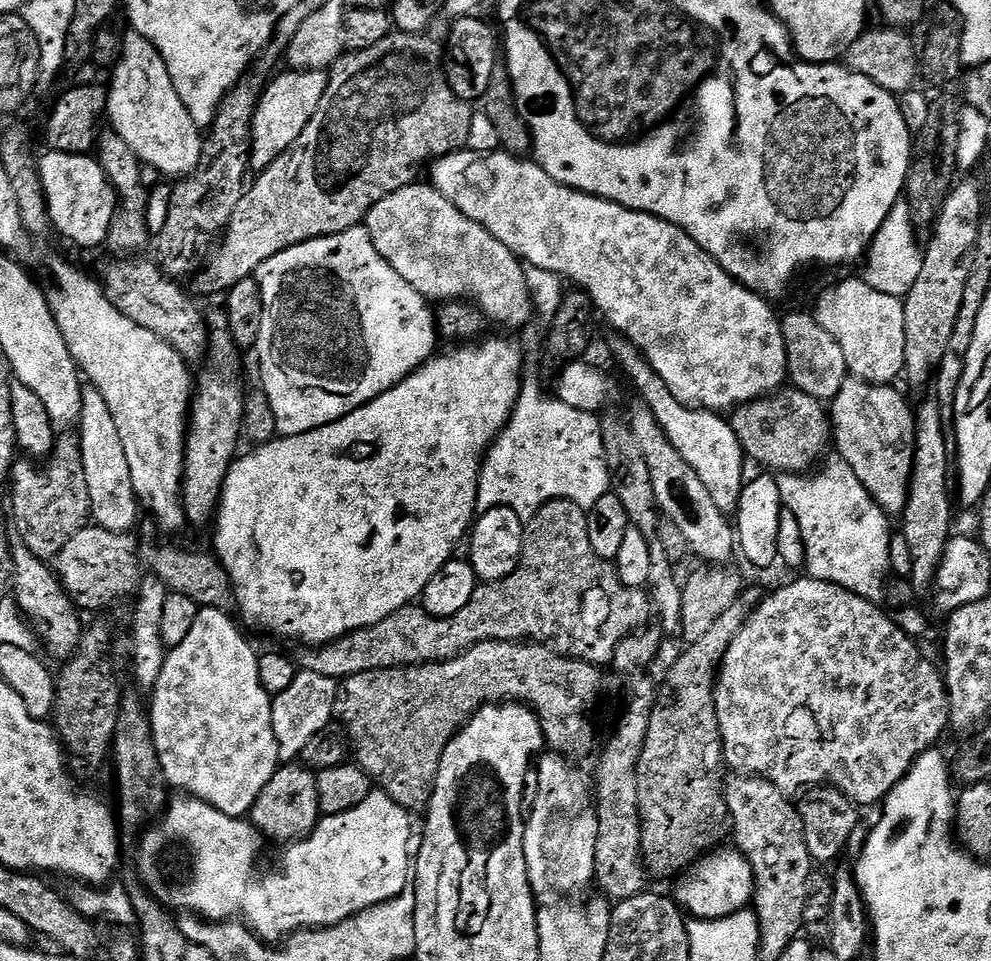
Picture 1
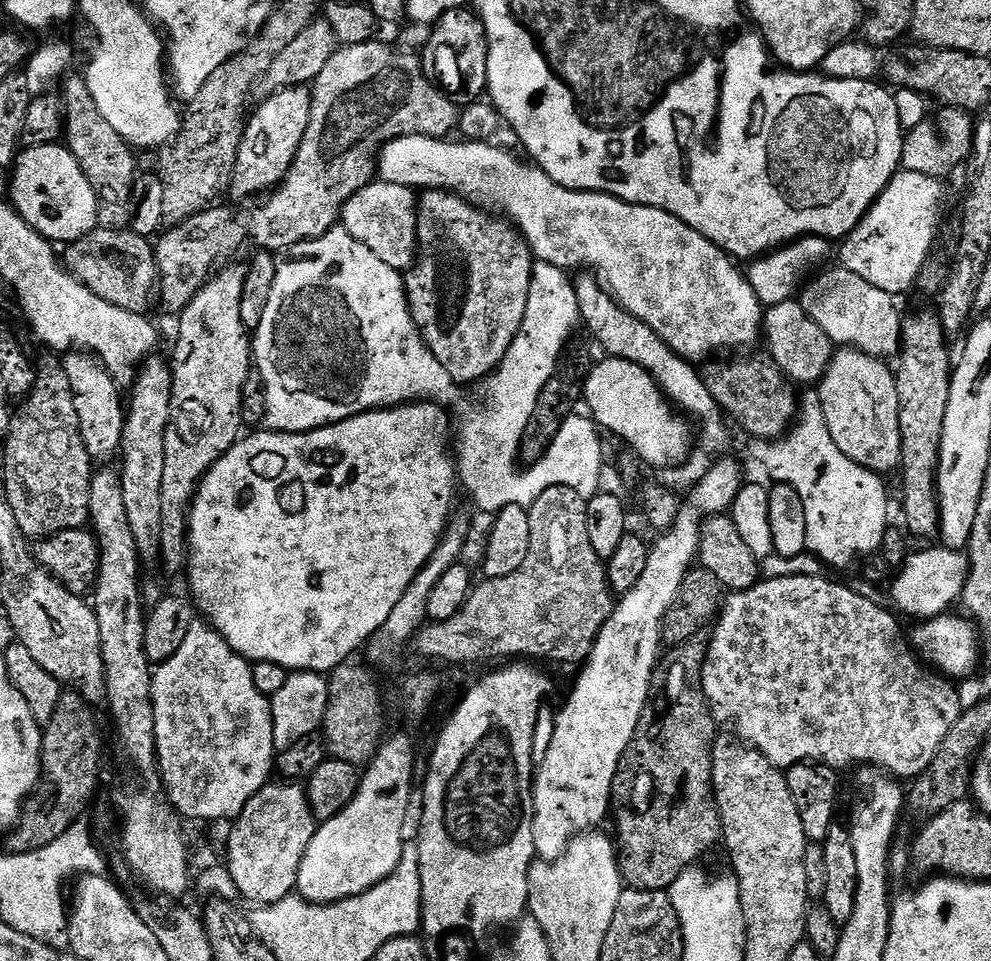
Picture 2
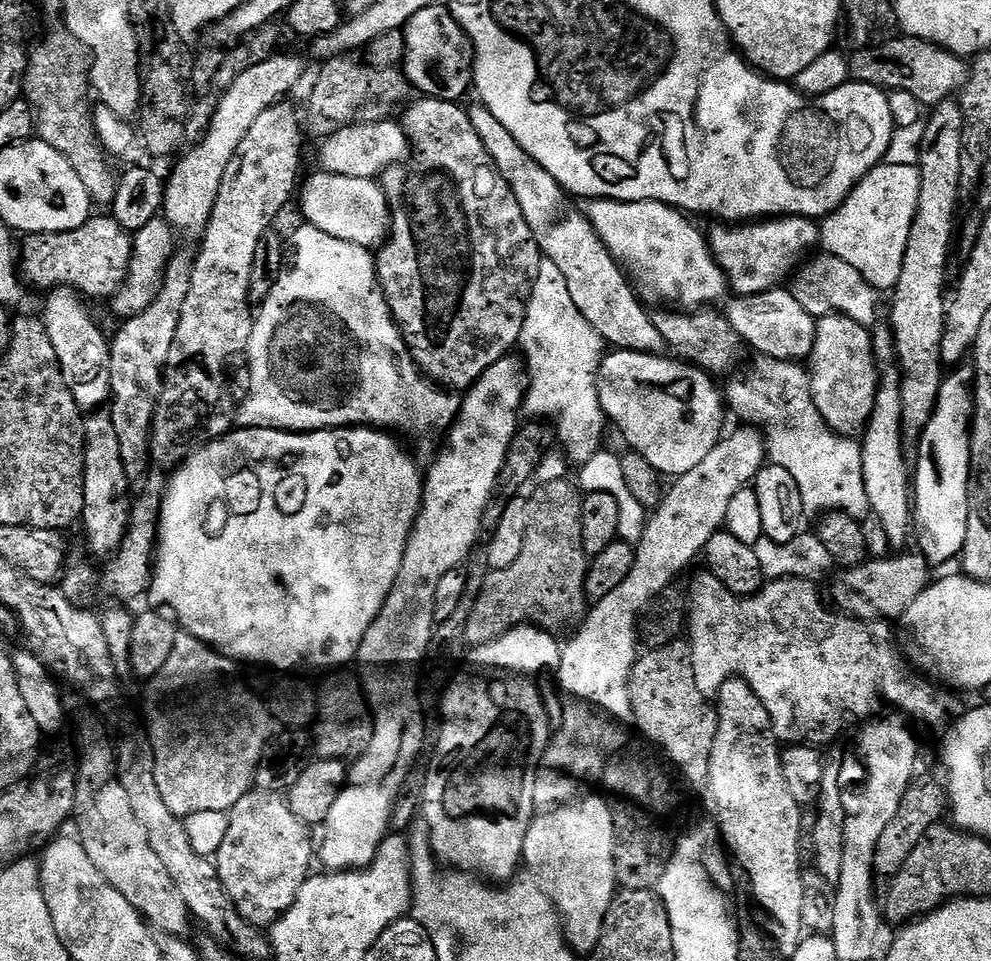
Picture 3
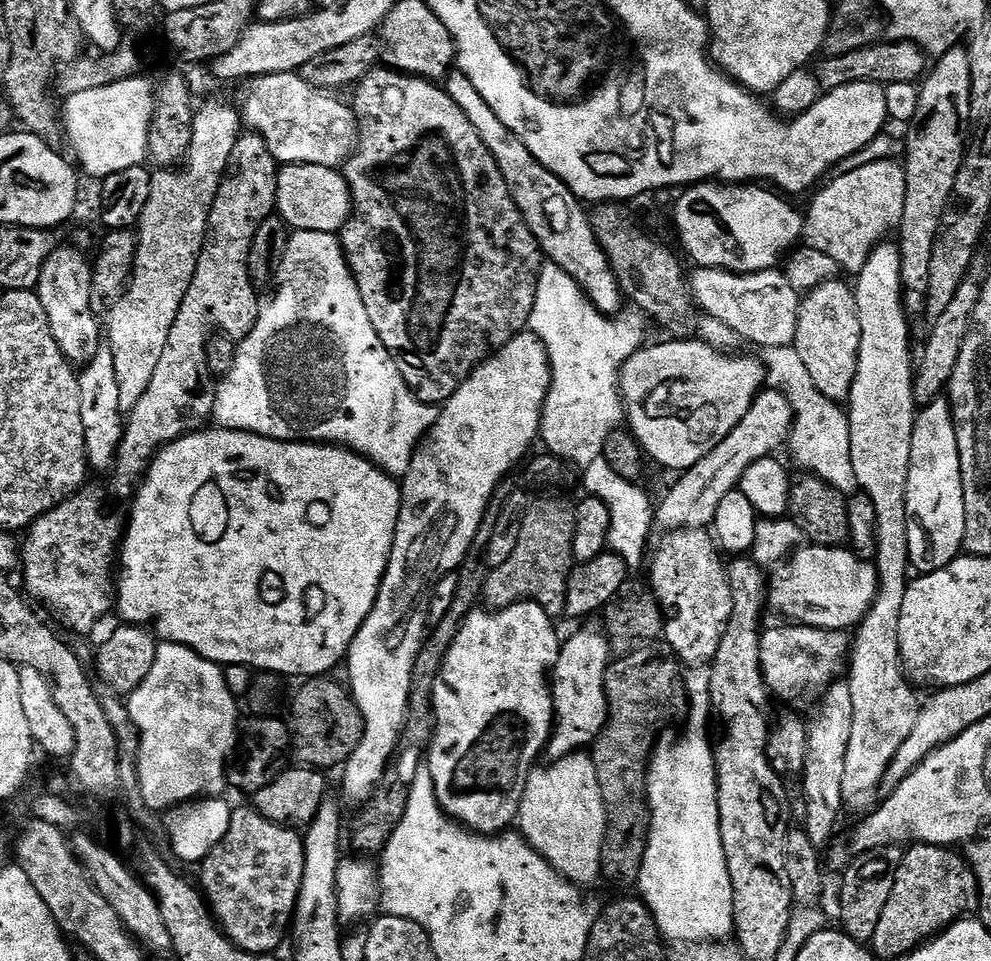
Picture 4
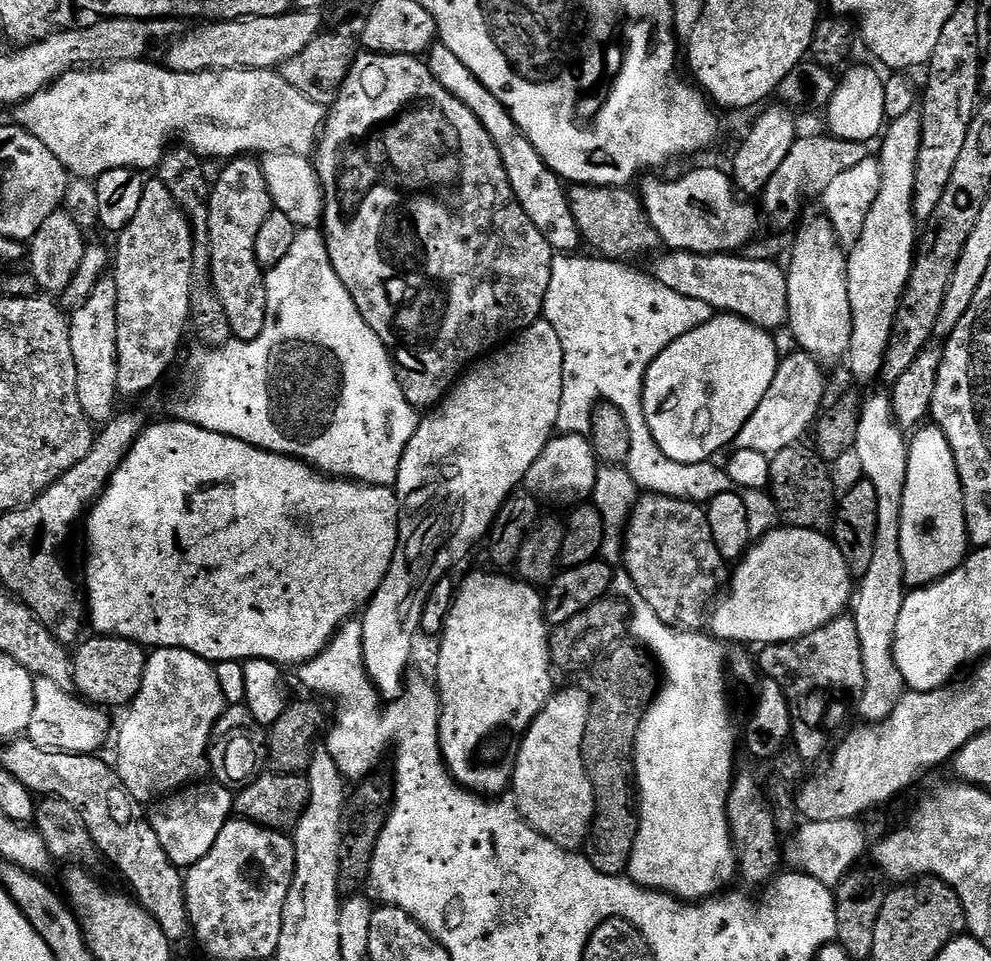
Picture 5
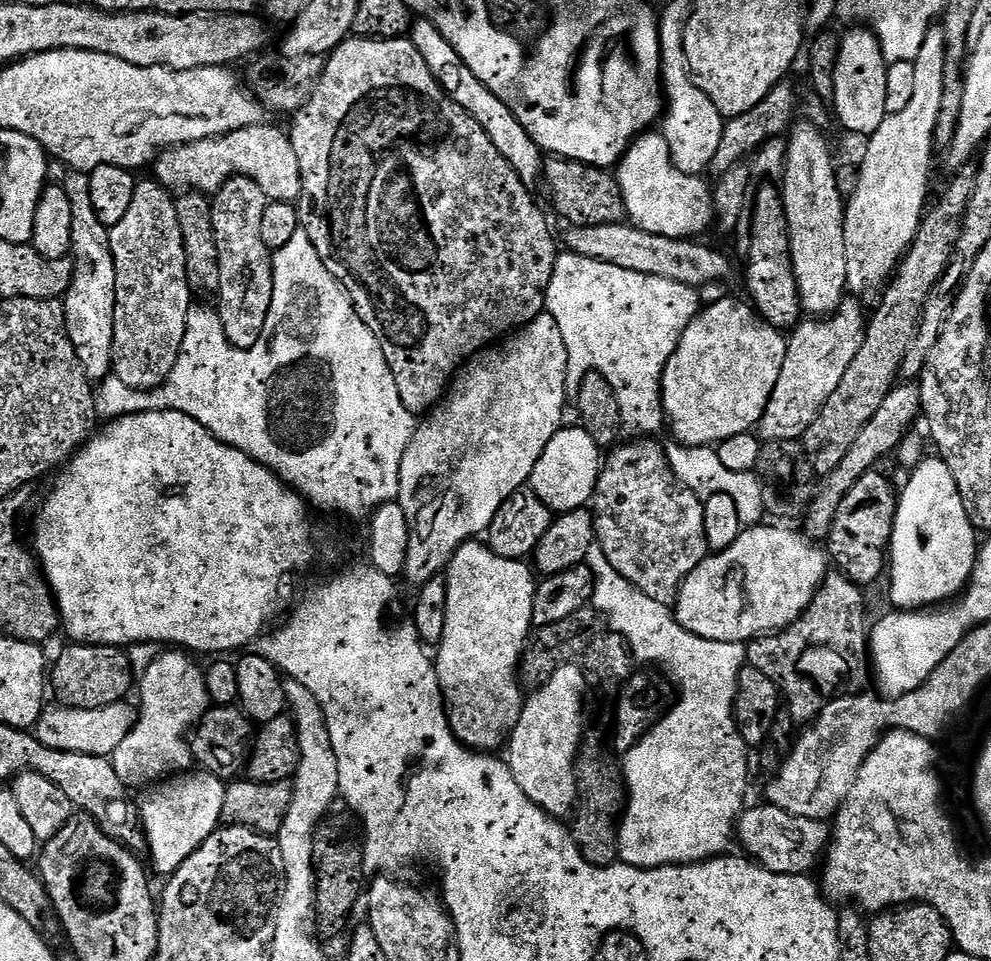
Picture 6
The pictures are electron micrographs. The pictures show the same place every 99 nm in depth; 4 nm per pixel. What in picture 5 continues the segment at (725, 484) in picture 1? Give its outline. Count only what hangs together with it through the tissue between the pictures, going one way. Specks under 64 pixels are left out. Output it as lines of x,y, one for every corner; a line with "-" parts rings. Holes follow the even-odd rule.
439,42
433,44
426,53
426,63
430,74
434,74
438,86
454,94
454,98
458,98
458,102
462,102
462,106
466,106
466,110
470,110
470,114
474,114
474,118
482,122
486,134
490,134
502,158
506,178
510,178
510,186
522,210
526,210
530,222
534,222
534,226
542,230
542,238
546,238
546,242
550,242
550,246
557,253
575,253
579,249
576,247
581,247
582,241
578,226
574,222
572,203
568,201
565,181
548,169
546,162
538,154
538,150
534,150
526,134
522,134
514,118
510,118
506,106
502,106
502,102
498,102
498,98
494,98
494,94
490,94
486,86
482,86
482,82
473,74
470,66
465,66
459,60
458,54
450,50
450,46

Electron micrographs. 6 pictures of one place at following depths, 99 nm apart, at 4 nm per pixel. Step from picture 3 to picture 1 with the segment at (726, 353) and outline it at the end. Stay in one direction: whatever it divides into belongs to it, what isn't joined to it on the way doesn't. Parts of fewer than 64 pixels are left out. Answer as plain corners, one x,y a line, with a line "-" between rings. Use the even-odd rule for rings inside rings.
785,386
763,400
741,404
731,413
730,423
744,447
745,457
776,474
807,473
830,444
830,416
825,405
795,386

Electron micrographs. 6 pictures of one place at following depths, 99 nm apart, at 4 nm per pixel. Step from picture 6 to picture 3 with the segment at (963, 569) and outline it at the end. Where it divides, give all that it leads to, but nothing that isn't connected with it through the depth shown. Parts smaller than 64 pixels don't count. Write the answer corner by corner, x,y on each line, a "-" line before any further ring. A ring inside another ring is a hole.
960,366
955,370
949,371
944,377
944,381
940,383
940,393
938,394
938,402
928,425
925,426
924,432
920,435
916,452
916,464
914,460
914,544
918,547
919,555
928,561
929,565
948,564
952,559
959,557
964,550
966,542
966,530
968,529
968,498
970,495
970,481
972,478
972,437
970,435
970,425
972,422
972,405
974,403
974,392
970,385
974,380
974,372
971,367

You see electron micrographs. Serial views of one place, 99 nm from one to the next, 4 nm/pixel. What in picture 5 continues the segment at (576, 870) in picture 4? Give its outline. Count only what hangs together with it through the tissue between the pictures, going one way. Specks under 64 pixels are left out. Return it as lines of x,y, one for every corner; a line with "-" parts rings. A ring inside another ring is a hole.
580,688
553,691
552,697
546,702
538,718
534,718
530,730
524,735
510,785
516,809
525,822
534,830
538,830
538,834
550,838
550,842
565,850
580,850
587,845
588,833
592,830
592,819
596,817
594,786
586,774
582,758
582,738
586,734
586,718
591,705
592,696

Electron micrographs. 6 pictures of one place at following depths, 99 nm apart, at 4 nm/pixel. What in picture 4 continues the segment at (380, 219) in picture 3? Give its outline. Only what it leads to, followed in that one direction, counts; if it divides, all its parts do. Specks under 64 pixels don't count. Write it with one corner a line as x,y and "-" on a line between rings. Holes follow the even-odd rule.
286,164
279,169
276,206
289,229
302,232
339,233
354,212
343,175
334,168
309,164

